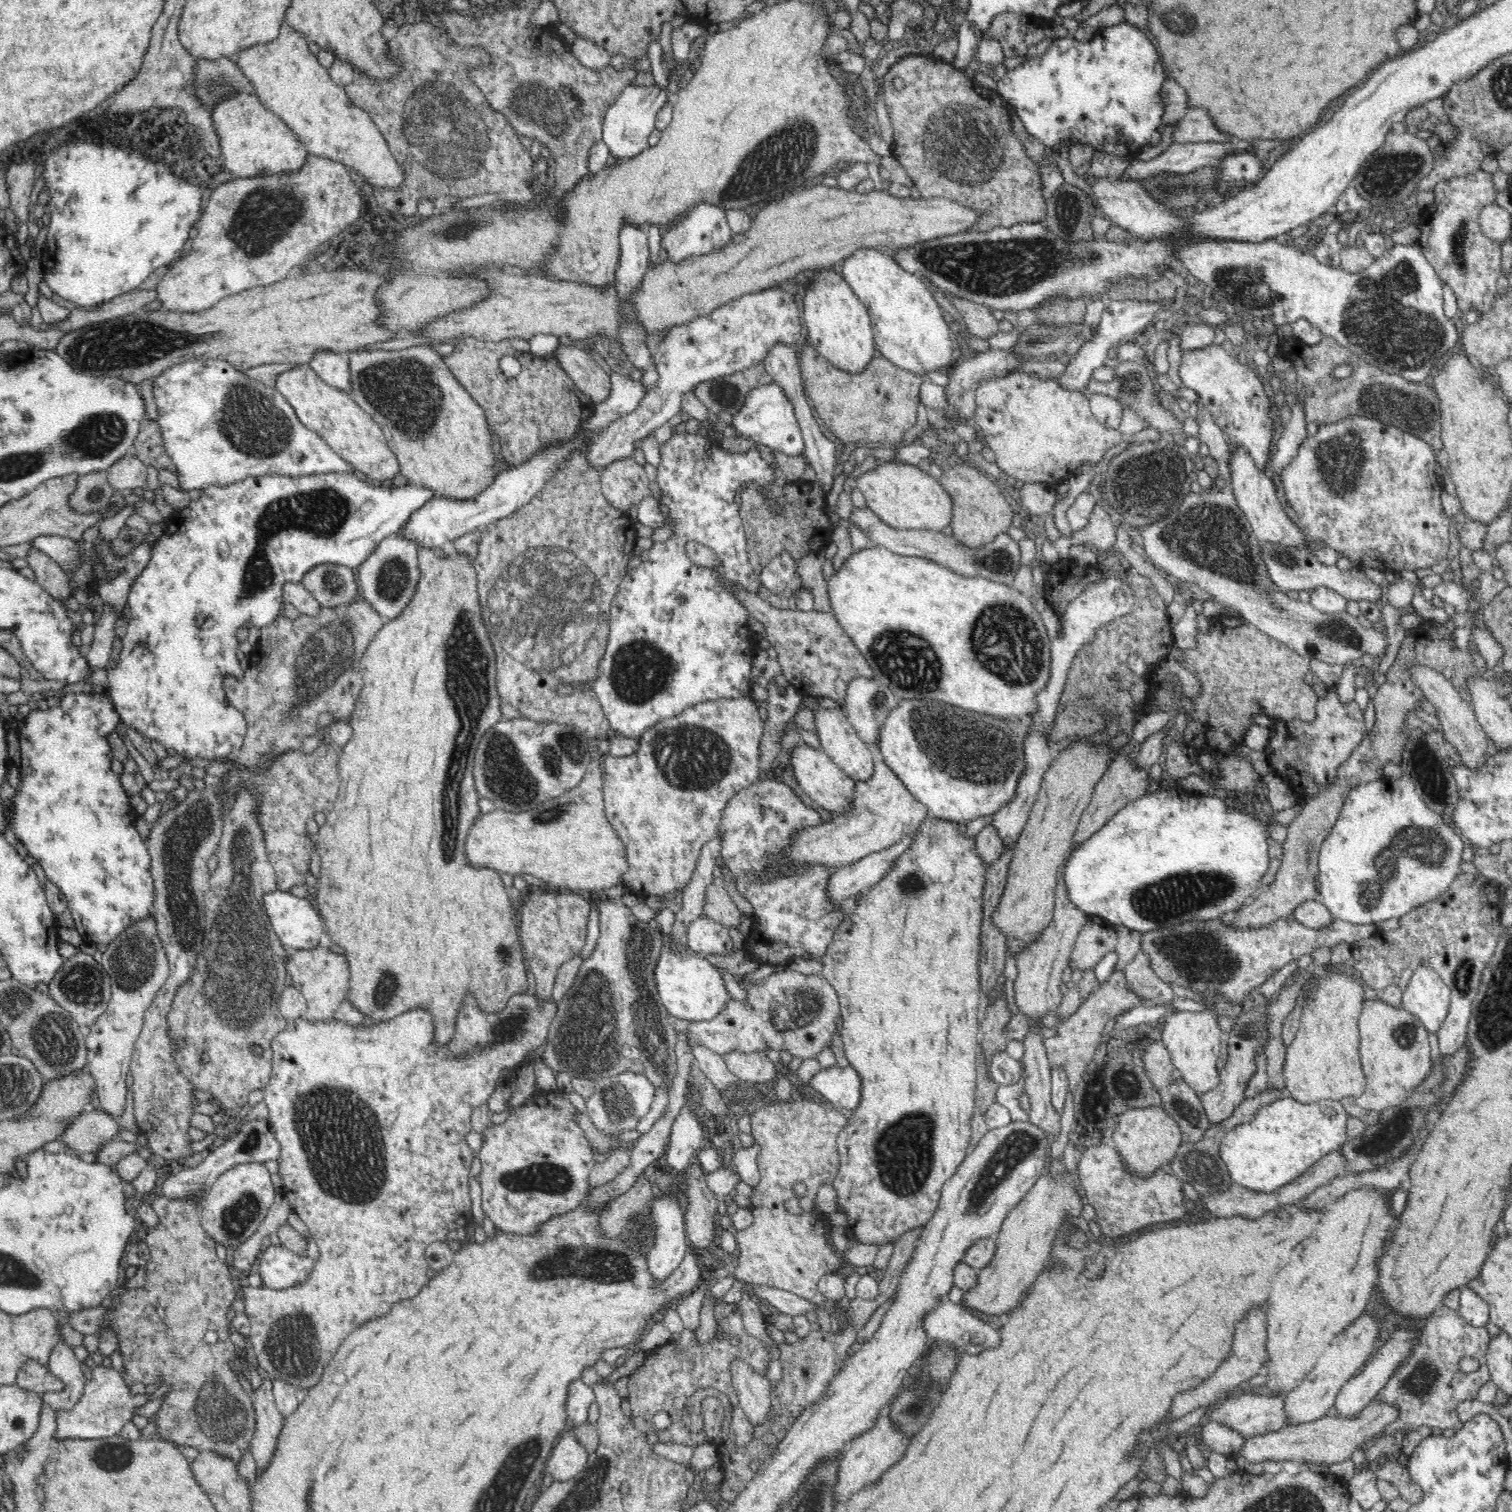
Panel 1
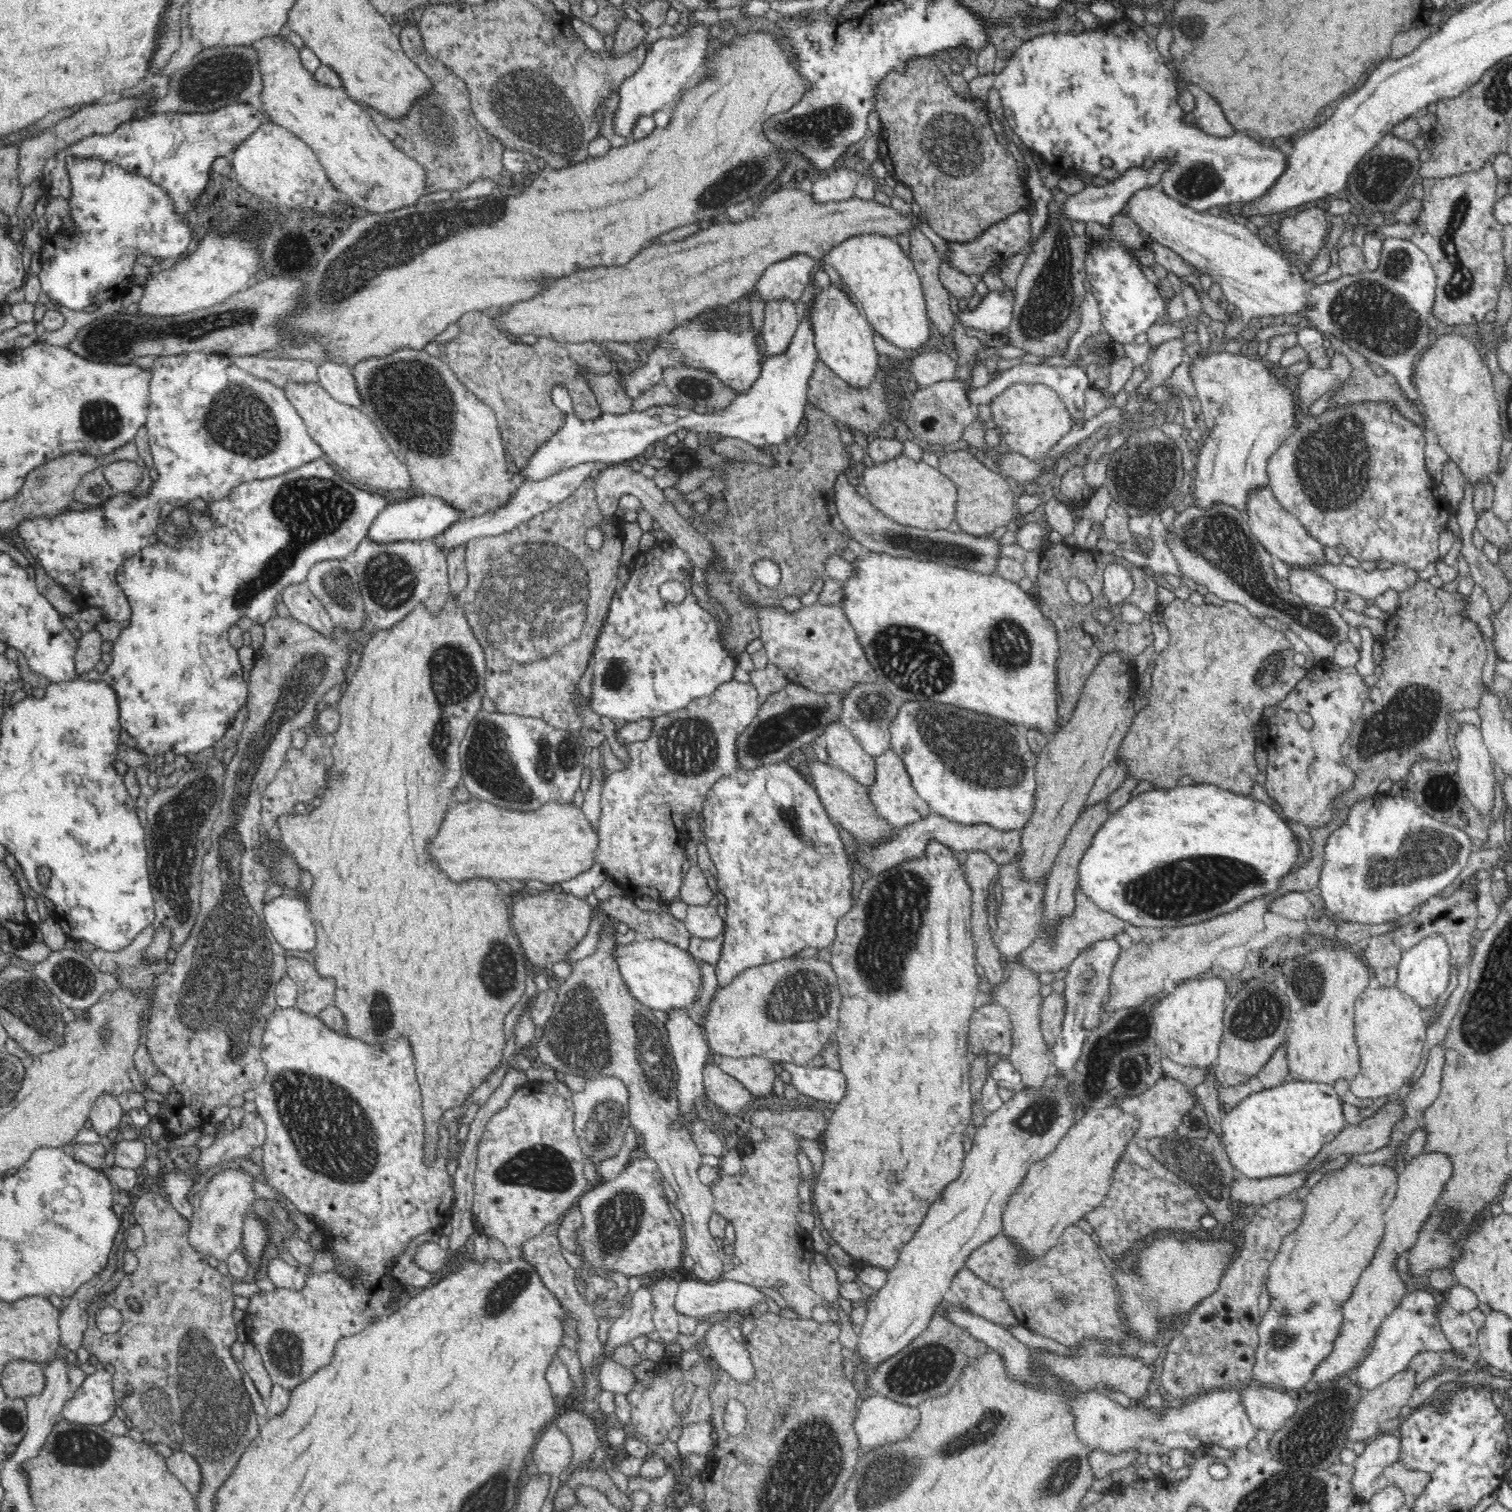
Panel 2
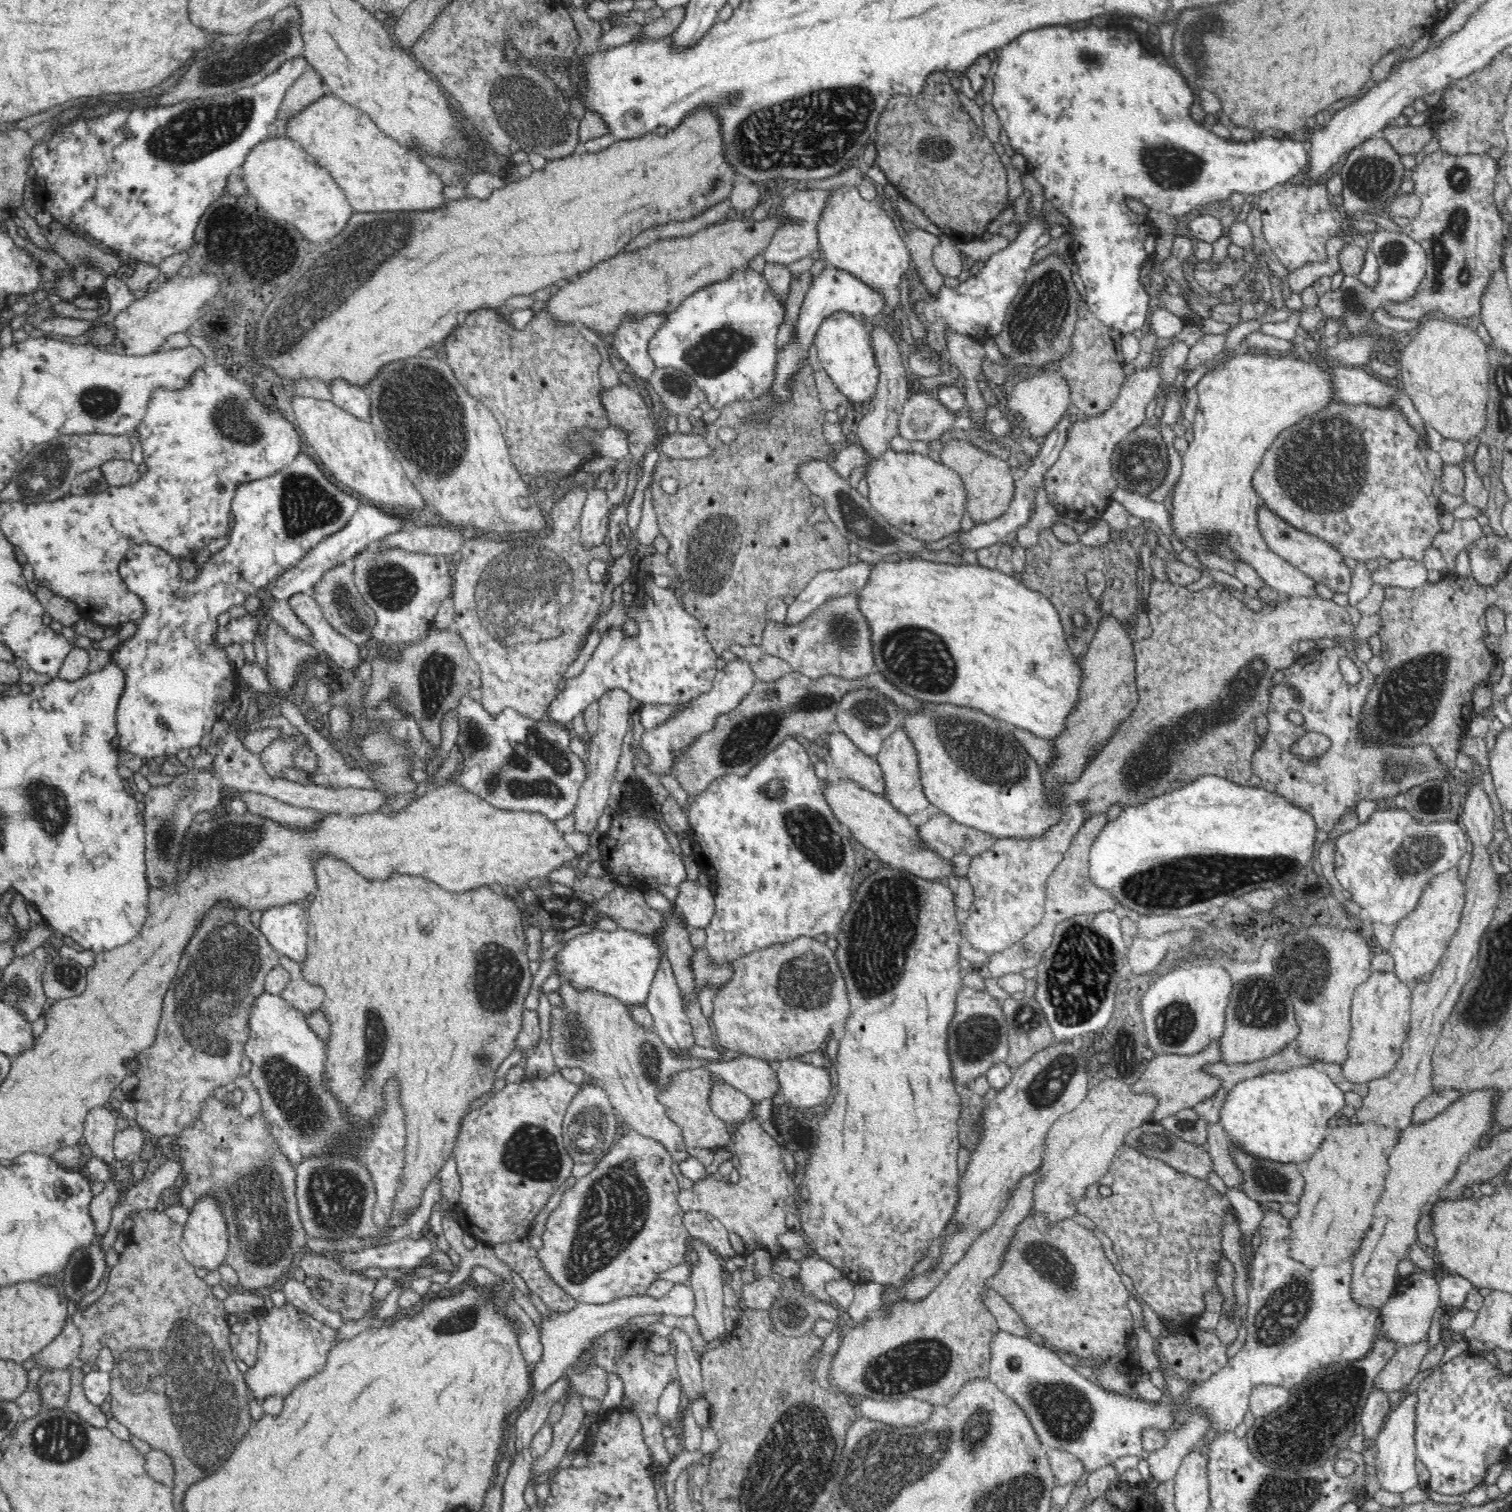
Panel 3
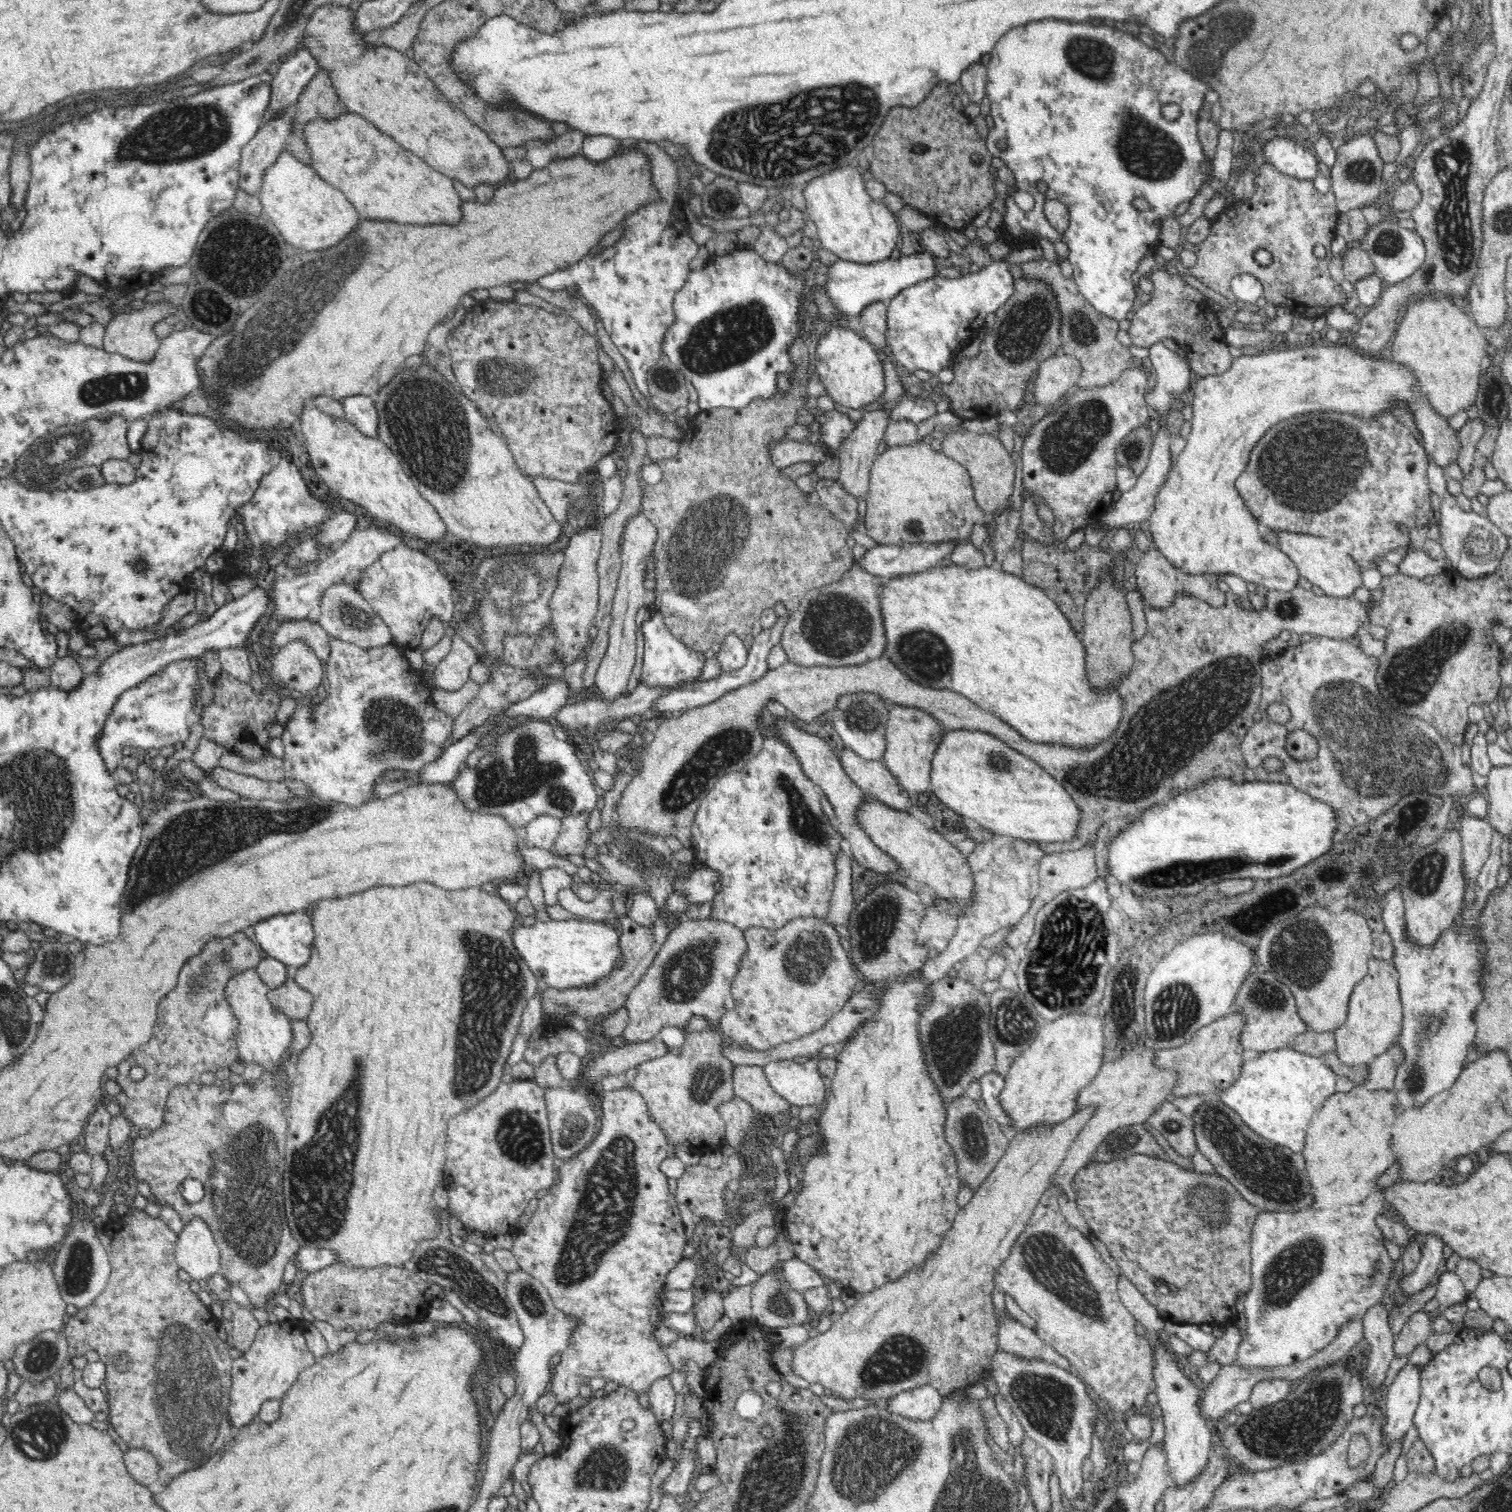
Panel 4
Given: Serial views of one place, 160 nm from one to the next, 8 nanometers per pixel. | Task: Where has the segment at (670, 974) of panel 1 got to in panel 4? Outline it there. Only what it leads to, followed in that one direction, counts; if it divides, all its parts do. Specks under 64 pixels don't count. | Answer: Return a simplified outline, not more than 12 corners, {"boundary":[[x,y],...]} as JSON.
{"boundary":[[598,921],[518,923],[512,941],[541,985],[590,989],[622,960]]}

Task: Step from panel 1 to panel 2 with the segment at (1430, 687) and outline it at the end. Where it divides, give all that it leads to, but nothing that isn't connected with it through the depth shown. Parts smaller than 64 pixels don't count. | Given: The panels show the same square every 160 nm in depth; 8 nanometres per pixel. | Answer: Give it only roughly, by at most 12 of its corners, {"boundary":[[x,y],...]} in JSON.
{"boundary":[[1460,723],[1451,743],[1462,789],[1486,818],[1494,806],[1493,759],[1481,729]]}

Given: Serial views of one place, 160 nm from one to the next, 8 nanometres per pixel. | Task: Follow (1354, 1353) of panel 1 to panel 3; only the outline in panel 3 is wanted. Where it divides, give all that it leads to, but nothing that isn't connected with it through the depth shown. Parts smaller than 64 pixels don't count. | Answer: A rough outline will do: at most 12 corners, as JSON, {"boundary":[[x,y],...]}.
{"boundary":[[1495,1088],[1402,1131],[1351,1295],[1381,1308],[1425,1207],[1490,1138]]}

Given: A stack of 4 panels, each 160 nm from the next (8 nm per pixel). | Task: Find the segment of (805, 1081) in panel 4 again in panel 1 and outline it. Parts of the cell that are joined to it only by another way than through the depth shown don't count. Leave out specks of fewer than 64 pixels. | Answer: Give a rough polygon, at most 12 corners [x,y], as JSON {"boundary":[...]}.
{"boundary":[[852,1066],[822,1069],[808,1082],[850,1112],[860,1104],[862,1079]]}

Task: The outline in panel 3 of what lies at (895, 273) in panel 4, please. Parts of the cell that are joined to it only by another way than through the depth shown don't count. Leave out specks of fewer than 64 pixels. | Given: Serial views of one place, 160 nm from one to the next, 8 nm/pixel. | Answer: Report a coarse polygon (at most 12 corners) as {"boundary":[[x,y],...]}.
{"boundary":[[824,268],[806,291],[791,340],[777,349],[770,389],[791,400],[821,322],[869,318],[883,296],[849,272]]}

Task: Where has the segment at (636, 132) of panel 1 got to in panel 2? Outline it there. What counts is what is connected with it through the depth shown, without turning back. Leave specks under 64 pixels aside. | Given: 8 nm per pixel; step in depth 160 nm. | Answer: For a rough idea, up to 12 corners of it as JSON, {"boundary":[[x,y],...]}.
{"boundary":[[709,27],[658,39],[618,88],[613,129],[670,111],[703,74]]}

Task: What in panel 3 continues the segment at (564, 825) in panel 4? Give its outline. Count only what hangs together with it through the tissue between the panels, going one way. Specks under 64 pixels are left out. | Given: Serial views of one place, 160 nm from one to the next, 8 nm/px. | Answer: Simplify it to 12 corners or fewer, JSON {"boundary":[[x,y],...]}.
{"boundary":[[610,688],[587,741],[587,777],[573,810],[575,831],[594,831],[608,806],[630,695]]}

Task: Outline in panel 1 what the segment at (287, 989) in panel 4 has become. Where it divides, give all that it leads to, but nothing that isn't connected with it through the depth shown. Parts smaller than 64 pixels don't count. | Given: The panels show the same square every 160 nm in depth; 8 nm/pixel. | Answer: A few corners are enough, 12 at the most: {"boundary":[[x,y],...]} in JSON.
{"boundary":[[322,946],[286,957],[307,1017],[347,1001],[346,957]]}

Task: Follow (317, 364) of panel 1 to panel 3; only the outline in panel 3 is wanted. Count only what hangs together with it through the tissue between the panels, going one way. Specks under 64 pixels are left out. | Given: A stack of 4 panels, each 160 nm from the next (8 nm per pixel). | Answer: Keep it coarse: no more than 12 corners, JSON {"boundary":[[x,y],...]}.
{"boundary":[[346,380],[329,388],[333,403],[352,417],[370,422],[366,389]]}

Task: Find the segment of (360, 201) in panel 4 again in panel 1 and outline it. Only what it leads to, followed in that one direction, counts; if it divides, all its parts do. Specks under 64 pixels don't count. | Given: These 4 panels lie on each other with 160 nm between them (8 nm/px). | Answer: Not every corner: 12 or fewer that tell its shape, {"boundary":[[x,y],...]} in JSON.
{"boundary":[[284,20],[234,57],[310,153],[372,188],[402,166]]}

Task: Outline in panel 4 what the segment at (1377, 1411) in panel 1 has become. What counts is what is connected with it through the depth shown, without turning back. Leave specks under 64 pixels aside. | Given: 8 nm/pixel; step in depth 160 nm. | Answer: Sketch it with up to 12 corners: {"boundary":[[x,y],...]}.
{"boundary":[[1418,1310],[1393,1339],[1395,1355],[1411,1357],[1426,1343],[1432,1315]]}

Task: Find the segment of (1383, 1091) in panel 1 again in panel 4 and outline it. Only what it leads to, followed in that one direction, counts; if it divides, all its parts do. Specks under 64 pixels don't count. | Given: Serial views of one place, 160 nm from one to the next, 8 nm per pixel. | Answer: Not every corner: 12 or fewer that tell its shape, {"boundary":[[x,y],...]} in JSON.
{"boundary":[[1371,957],[1334,1030],[1346,1066],[1369,1065],[1402,1030],[1398,971]]}

